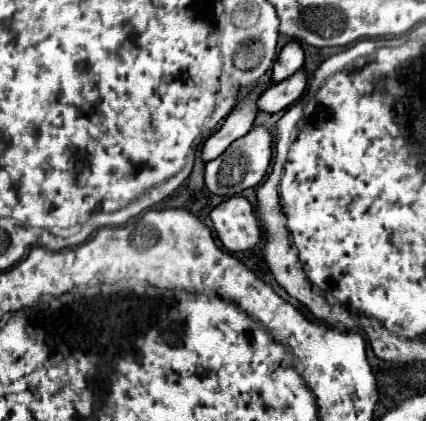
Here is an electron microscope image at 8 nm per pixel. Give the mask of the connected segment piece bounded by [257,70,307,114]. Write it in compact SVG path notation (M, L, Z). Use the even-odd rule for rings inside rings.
M299 70L297 74L293 74L293 78L287 78L285 82L279 82L279 84L269 86L259 96L257 108L261 112L267 112L267 114L275 114L275 112L285 110L285 108L289 108L303 94L305 84L307 84L305 70Z

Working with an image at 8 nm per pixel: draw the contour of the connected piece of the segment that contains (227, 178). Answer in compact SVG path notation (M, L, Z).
M255 126L249 134L245 134L237 142L233 142L233 146L229 146L229 150L225 150L225 154L221 154L221 158L207 162L205 186L211 194L223 196L223 198L237 196L243 190L253 188L263 180L263 176L267 174L267 168L269 168L269 160L271 160L271 134L265 126Z

